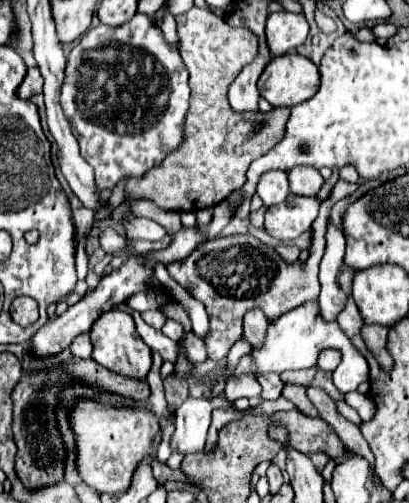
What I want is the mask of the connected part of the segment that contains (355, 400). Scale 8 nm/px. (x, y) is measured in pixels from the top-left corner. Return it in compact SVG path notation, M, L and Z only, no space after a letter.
M351 391L351 393L345 395L345 401L361 415L363 423L373 419L373 415L375 415L375 405L373 405L373 401L371 401L369 395L363 395L363 393L359 393L359 391Z

